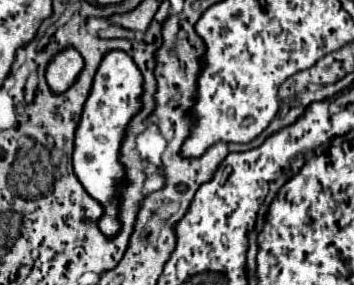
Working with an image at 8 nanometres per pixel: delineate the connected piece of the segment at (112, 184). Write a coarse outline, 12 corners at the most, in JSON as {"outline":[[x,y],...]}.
{"outline":[[124,52],[96,72],[74,140],[74,172],[120,234],[120,146],[142,110],[142,72]]}

